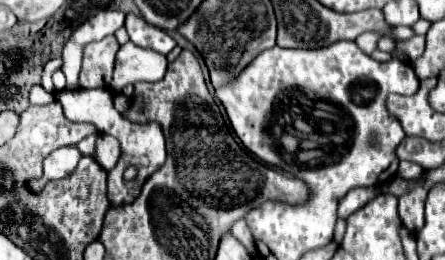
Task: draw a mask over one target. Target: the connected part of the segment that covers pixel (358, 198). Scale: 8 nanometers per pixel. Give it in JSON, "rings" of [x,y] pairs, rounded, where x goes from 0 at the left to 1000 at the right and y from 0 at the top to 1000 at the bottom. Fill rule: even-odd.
{"rings":[[[791,723],[760,792],[760,831],[782,838],[800,808],[809,808],[818,785],[827,785],[845,754],[845,723]]]}

